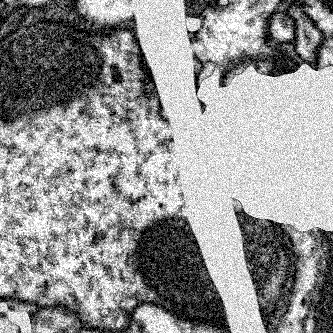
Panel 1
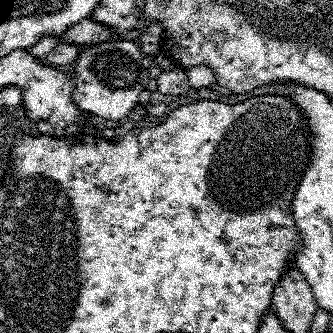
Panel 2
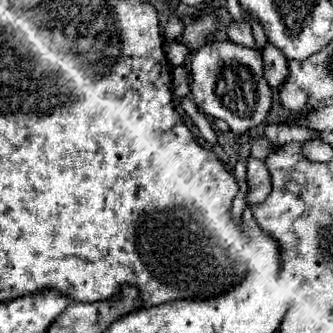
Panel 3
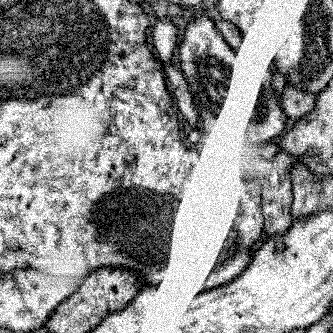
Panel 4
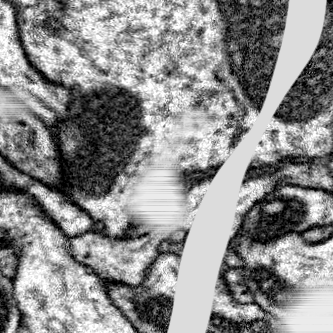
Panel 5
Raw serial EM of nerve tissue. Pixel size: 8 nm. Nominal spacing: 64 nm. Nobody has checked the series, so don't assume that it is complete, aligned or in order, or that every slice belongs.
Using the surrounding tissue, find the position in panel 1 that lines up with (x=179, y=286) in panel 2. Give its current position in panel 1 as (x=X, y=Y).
(x=35, y=214)

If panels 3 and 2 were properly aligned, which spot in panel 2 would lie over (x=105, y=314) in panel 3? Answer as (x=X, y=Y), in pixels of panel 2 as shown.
(x=288, y=267)

